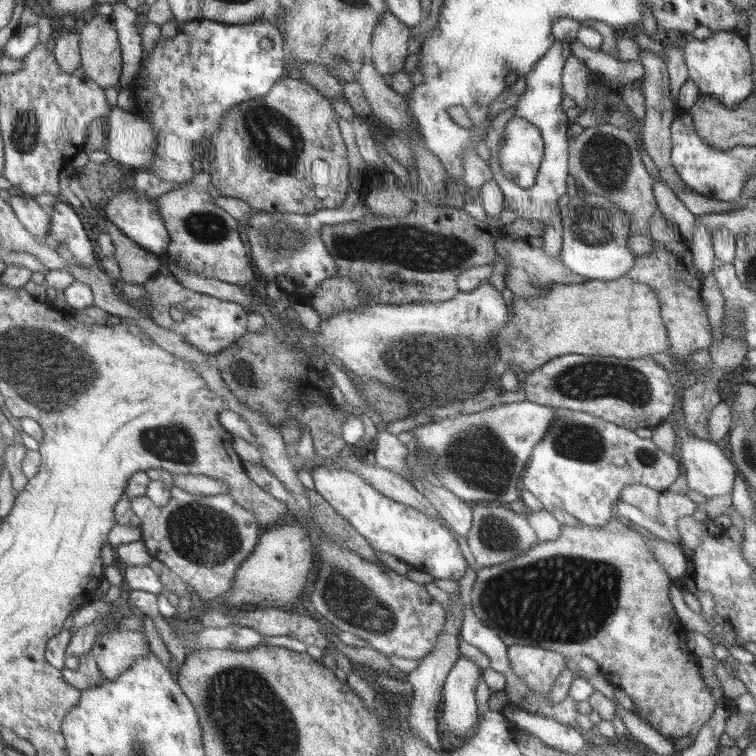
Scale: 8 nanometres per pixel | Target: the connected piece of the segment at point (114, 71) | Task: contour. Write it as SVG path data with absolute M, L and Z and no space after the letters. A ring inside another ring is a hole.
M108 15L94 16L79 30L80 65L89 79L95 80L105 89L120 85L120 48L114 21Z

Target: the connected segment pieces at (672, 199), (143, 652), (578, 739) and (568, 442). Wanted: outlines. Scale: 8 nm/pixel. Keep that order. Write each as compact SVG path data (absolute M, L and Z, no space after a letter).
M653 180L652 187L657 209L660 209L672 222L683 242L691 242L697 217L686 209L686 206L662 180Z
M140 627L137 631L126 629L122 630L122 632L116 632L116 630L112 630L112 632L98 635L92 646L91 653L96 660L97 668L100 668L100 671L103 672L105 682L113 682L138 660L147 658L151 651L148 640L146 640L146 634L143 628Z
M509 703L506 704L503 712L513 726L530 731L544 744L556 750L564 751L571 755L578 755L580 752L584 752L586 746L590 746L590 743L584 740L581 732L570 726L560 724L554 718L536 716Z
M567 408L557 410L560 416L556 417L555 424L548 429L546 438L535 446L535 452L527 462L521 482L522 488L532 492L547 511L554 512L555 508L560 508L585 525L600 527L612 520L612 504L620 500L624 488L628 488L628 485L642 483L664 492L682 473L677 457L660 450L650 438L639 438L631 428L608 422L607 419L584 411Z

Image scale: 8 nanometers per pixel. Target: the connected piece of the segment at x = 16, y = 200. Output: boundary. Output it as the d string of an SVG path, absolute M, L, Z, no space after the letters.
M10 196L10 207L13 208L15 216L20 220L28 233L31 233L36 240L45 242L44 238L50 227L49 210L40 207L32 197Z

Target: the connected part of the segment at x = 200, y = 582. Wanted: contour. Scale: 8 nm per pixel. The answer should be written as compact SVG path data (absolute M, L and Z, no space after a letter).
M172 486L170 501L164 506L156 506L148 495L134 497L130 504L132 511L140 519L142 541L148 552L154 559L160 560L173 570L186 584L192 586L200 598L204 598L204 601L211 605L225 599L228 590L232 588L236 570L251 556L263 531L252 510L240 506L227 492L204 496L190 494L177 486Z

